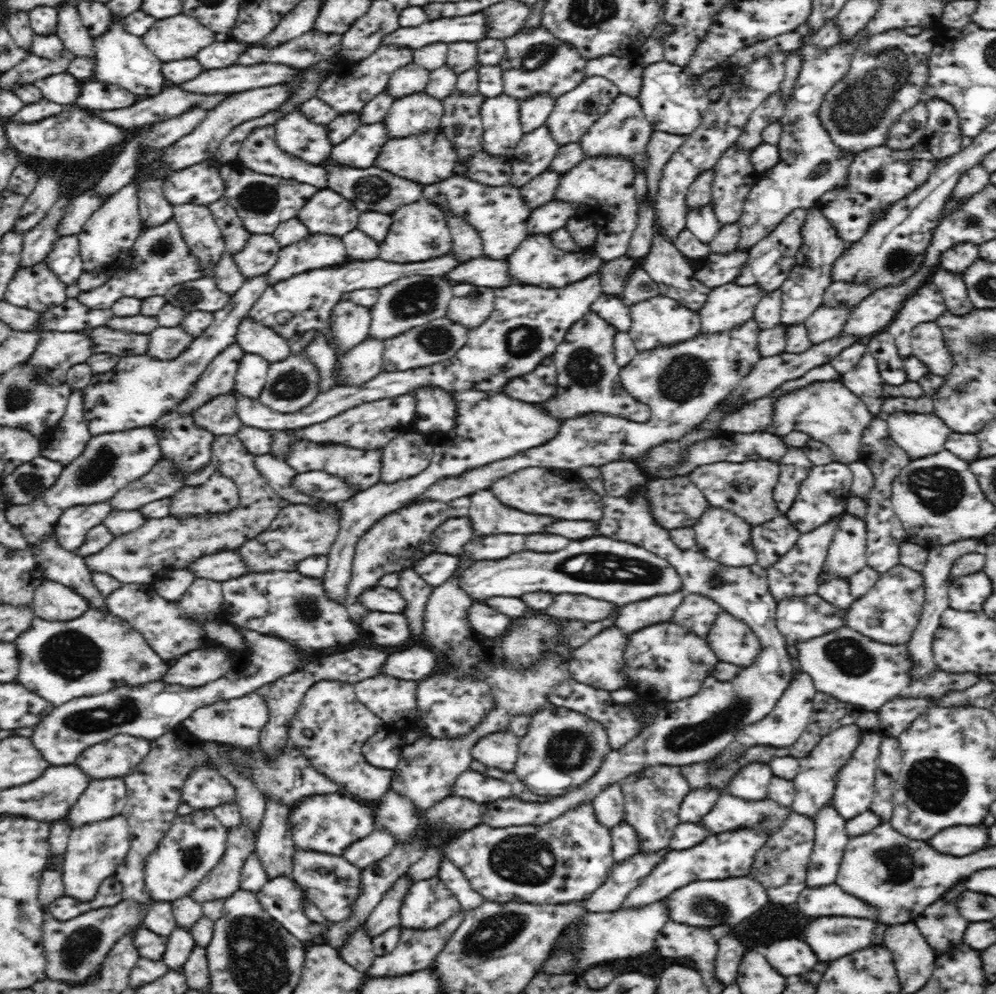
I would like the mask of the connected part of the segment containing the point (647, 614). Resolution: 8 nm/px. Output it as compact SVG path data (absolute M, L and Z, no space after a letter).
M679 591L668 596L661 595L639 600L634 604L626 604L626 606L620 608L620 614L618 614L614 626L624 634L631 635L640 628L668 621L682 604L685 595L686 592Z

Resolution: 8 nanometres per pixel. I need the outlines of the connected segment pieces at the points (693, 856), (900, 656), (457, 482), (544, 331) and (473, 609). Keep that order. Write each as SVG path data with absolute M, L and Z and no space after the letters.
M742 828L718 834L710 833L710 836L706 836L706 840L686 850L670 850L665 854L662 862L654 866L652 872L628 893L621 908L638 908L667 898L669 894L694 880L746 877L754 864L755 854L762 848L769 836L770 832L761 828Z
M848 625L819 638L807 639L796 645L796 649L799 652L798 662L801 670L812 677L816 690L822 690L838 700L864 707L865 711L877 712L883 704L900 696L942 698L950 690L962 692L980 680L978 674L950 674L944 670L936 670L934 674L922 680L912 680L912 658L906 644L892 646L876 642Z
M753 319L724 332L714 332L714 334L696 334L694 338L676 342L676 344L667 346L658 346L650 350L638 352L636 356L626 365L621 367L619 372L620 383L624 390L633 396L638 402L647 404L650 409L650 418L643 423L637 423L622 417L602 413L590 413L588 415L578 415L573 419L565 420L561 423L558 436L544 446L529 448L526 452L520 452L514 456L487 464L484 467L476 467L469 471L463 472L460 476L449 476L440 479L437 484L428 487L422 495L416 497L413 502L420 500L436 500L438 502L449 503L460 497L469 497L478 490L490 488L498 478L504 478L508 472L516 472L520 468L546 466L546 468L562 468L562 470L576 471L580 467L596 468L617 460L632 461L642 457L647 451L662 444L662 442L678 441L684 434L688 434L694 426L704 422L706 416L713 408L726 396L733 388L740 384L742 378L746 378L762 358L757 351L758 335L760 327Z
M599 272L586 276L564 288L540 288L538 286L512 284L493 288L495 309L476 328L470 329L466 344L452 358L436 364L402 372L380 372L369 382L352 387L334 387L321 393L298 412L280 413L264 406L258 399L236 394L235 411L244 426L268 430L297 430L324 422L349 408L362 403L374 402L411 394L418 388L438 387L450 392L481 390L493 394L502 393L504 386L512 379L518 379L532 372L548 356L552 357L575 321L590 312L591 304L603 294Z
M474 602L468 610L468 619L472 628L478 630L478 635L490 636L494 640L496 636L500 636L508 626L510 626L510 618L506 618L502 612L496 612L494 608L486 604Z

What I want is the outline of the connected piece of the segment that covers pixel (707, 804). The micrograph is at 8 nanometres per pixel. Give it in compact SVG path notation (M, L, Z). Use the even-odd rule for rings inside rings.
M700 787L692 789L684 798L678 812L678 822L697 823L702 816L714 808L716 800L722 796L720 789L714 787Z

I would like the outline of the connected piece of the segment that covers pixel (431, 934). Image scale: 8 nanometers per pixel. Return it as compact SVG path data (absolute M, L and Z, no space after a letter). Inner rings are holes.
M464 914L460 916L452 916L450 920L446 920L444 924L440 924L436 928L430 930L418 930L400 928L400 940L398 946L384 956L377 956L372 961L372 966L368 968L365 976L369 978L382 978L382 976L402 976L412 972L421 971L428 968L430 964L433 964L434 958L442 952L442 948L446 946L446 942L450 940L450 936L456 932L458 924L462 924L464 920Z

